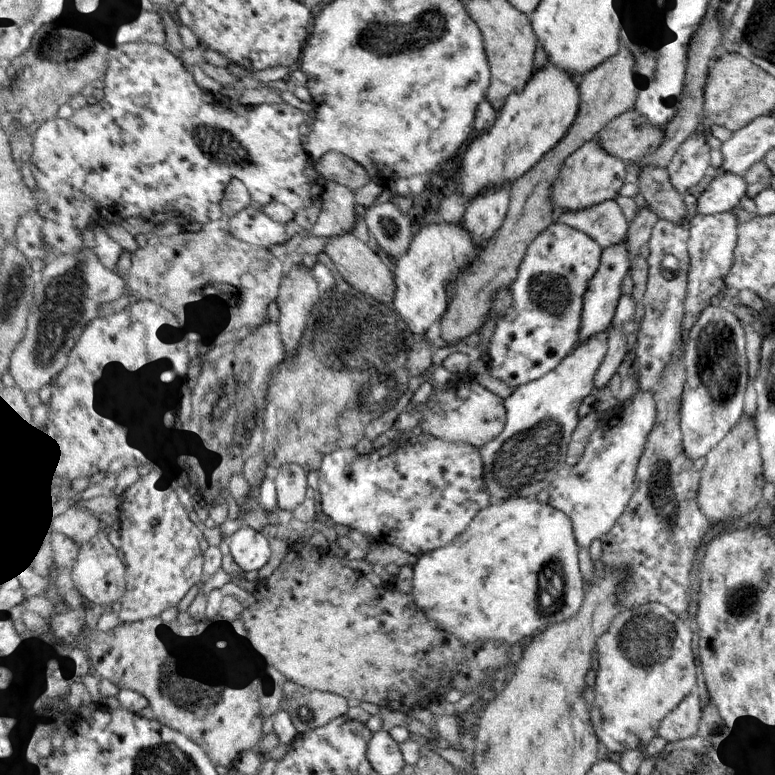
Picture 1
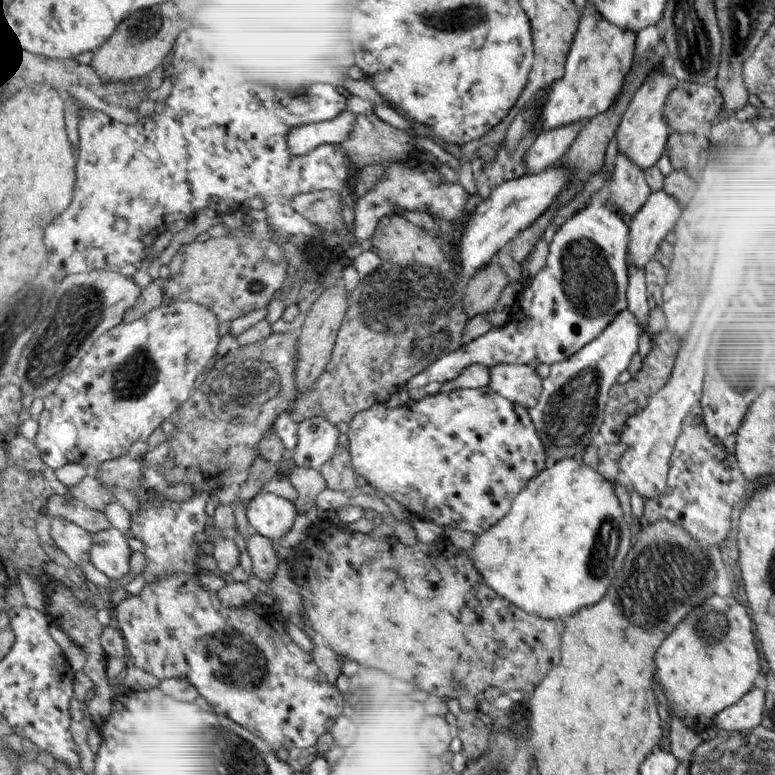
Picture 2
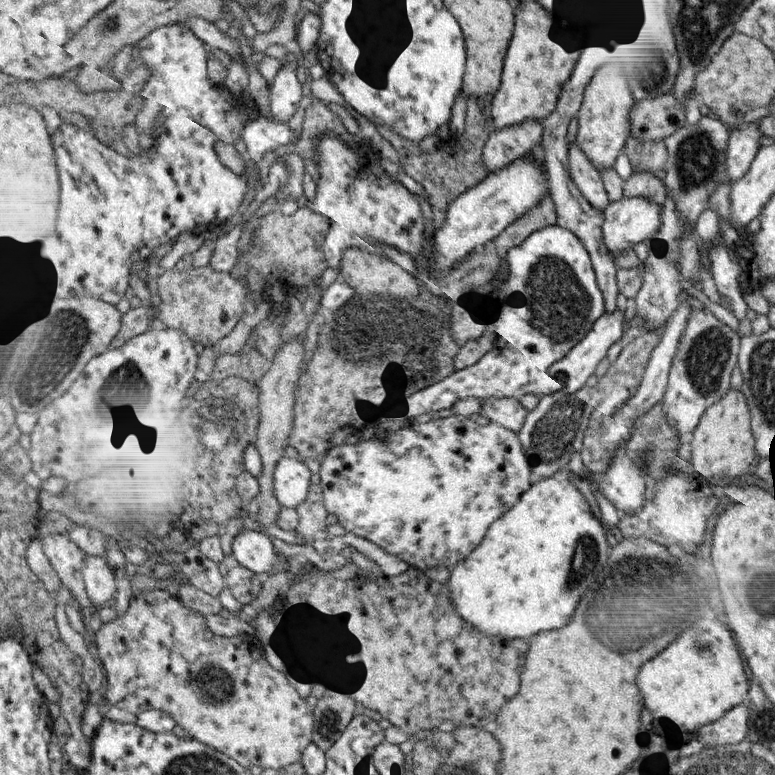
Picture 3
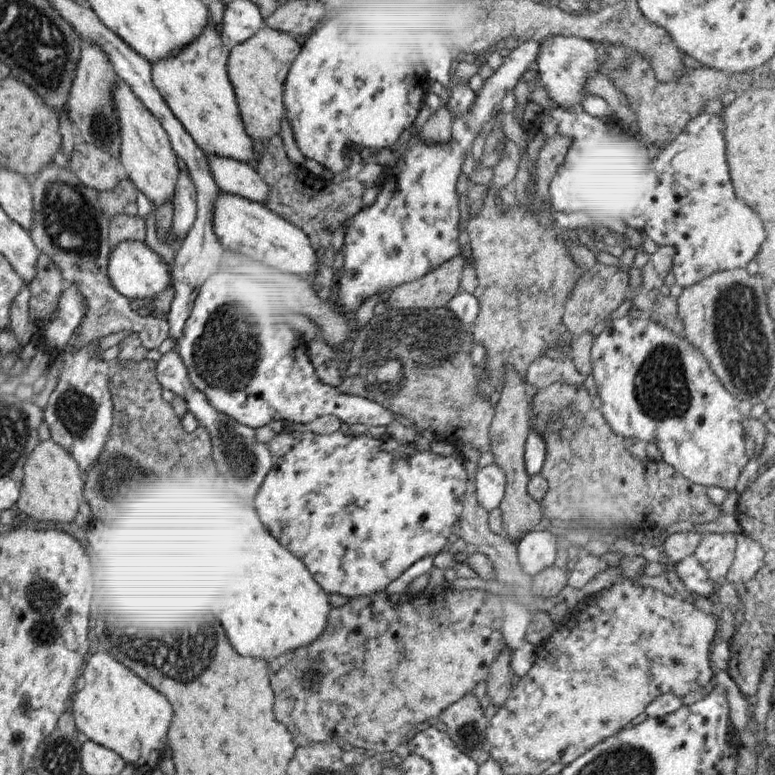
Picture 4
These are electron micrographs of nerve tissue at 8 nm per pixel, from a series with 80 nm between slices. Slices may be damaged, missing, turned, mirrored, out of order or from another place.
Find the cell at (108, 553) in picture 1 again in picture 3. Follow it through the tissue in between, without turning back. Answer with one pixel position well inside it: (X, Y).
(100, 581)

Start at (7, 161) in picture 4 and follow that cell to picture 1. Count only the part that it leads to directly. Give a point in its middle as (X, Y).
(738, 90)

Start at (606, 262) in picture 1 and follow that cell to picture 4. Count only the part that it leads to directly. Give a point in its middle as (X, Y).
(134, 270)

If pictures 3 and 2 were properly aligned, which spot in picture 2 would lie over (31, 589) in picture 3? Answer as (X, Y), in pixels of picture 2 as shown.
(50, 567)

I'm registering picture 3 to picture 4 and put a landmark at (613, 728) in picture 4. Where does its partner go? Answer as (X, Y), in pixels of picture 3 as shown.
(209, 735)

